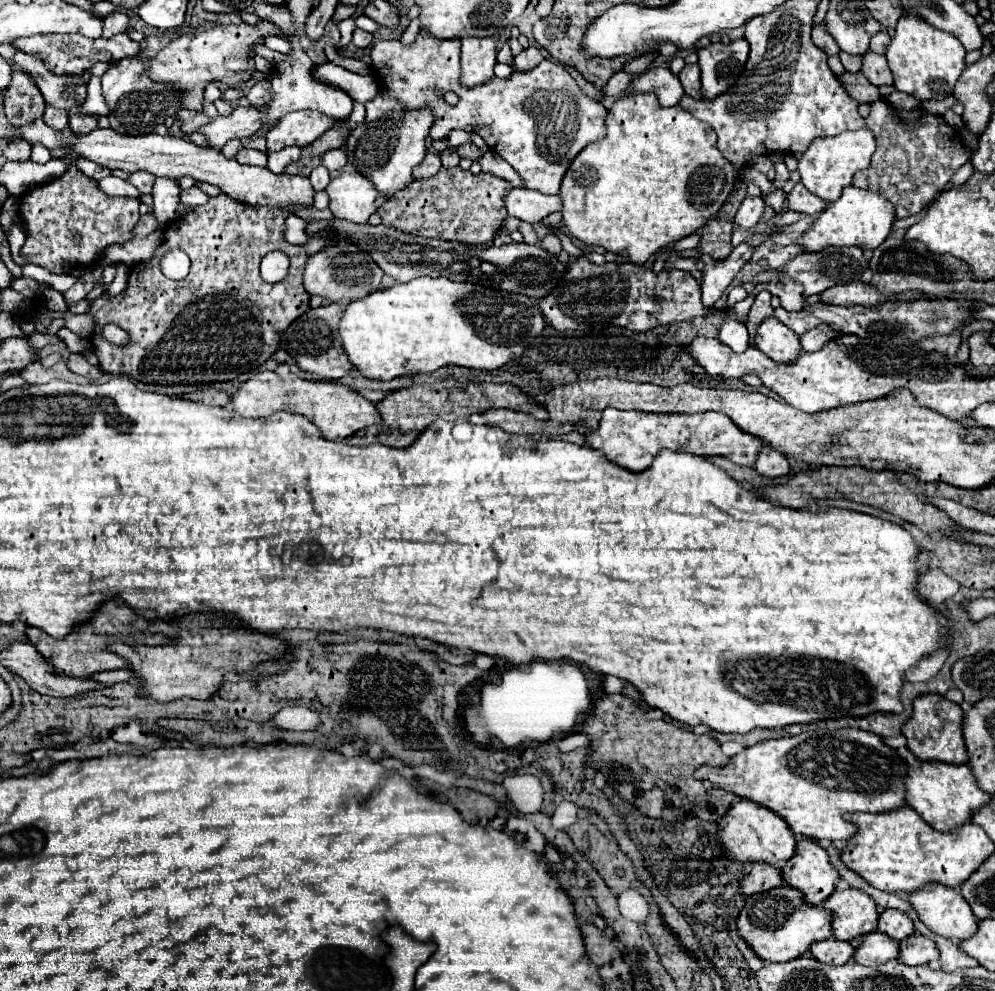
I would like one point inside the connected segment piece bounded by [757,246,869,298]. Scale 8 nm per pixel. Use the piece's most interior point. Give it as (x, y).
(817, 271)

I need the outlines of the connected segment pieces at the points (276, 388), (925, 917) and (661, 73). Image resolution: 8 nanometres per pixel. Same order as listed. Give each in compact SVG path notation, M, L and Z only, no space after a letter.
M259 372L255 378L239 386L239 390L231 396L231 402L233 410L247 418L267 418L275 412L307 416L327 440L345 440L355 432L381 422L375 404L341 382L281 378L277 372Z
M925 884L925 888L919 888L917 892L907 894L909 904L913 904L913 910L917 912L919 920L925 922L925 926L931 932L937 932L939 936L953 938L953 940L965 940L971 938L973 932L977 932L977 918L973 916L969 904L961 896L957 888L945 888L941 884Z
M649 68L645 74L635 76L631 82L633 92L653 92L661 106L677 106L685 96L679 78L669 68Z

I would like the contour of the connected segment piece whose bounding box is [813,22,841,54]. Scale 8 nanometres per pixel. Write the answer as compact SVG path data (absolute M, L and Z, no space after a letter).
M821 22L821 24L817 24L817 26L813 28L813 42L815 42L821 50L825 50L827 54L839 54L839 52L841 52L841 48L837 48L837 42L833 40L833 36L829 36L829 32L827 32L827 28L825 28L825 22Z

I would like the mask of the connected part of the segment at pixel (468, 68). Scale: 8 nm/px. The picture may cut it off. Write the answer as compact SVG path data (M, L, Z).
M497 36L491 38L463 38L461 40L461 84L477 86L493 78L497 58Z

